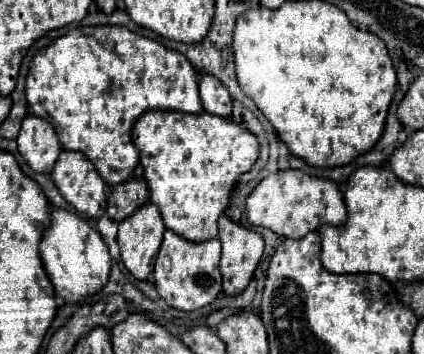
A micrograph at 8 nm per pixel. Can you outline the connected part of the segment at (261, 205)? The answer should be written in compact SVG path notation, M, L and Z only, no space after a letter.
M286 170L266 176L246 198L248 222L272 230L284 238L304 238L322 224L342 226L346 222L346 204L336 182L312 178L302 170Z

